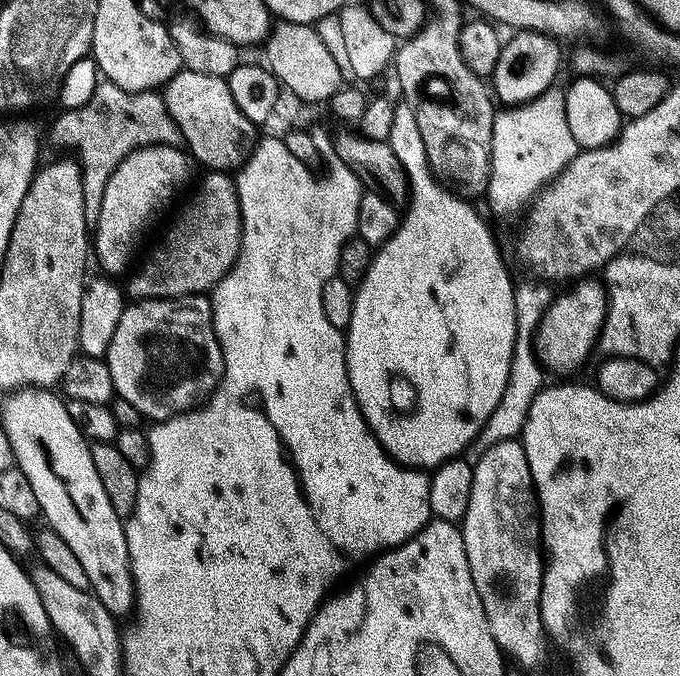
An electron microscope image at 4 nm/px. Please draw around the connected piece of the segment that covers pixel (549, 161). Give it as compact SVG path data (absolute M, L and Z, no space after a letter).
M556 91L544 92L528 104L497 111L492 139L492 177L486 200L500 216L523 213L582 151L574 134L570 134L570 122L566 122L565 93Z

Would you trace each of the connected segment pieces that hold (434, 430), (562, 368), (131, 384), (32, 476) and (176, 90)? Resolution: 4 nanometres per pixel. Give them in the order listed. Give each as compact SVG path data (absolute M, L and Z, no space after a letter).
M406 102L396 104L394 114L394 130L387 143L392 145L394 154L402 162L408 172L410 185L410 203L403 213L400 228L392 235L392 239L379 249L372 257L372 265L366 278L358 285L356 305L352 325L346 329L348 345L348 373L350 386L354 390L354 398L370 426L370 430L378 438L378 442L387 450L388 455L397 464L408 470L435 470L447 464L450 460L463 457L471 449L478 434L490 422L490 414L498 410L498 402L502 402L502 394L506 394L506 382L510 382L510 366L514 358L516 345L516 289L512 284L512 276L504 265L504 256L500 253L500 244L492 233L492 228L476 213L475 203L457 194L451 187L445 186L432 171L426 142L422 142L422 130L418 130L418 118L414 110Z
M585 278L575 286L569 287L568 290L569 292L565 296L560 297L559 295L553 301L548 313L544 315L544 321L536 332L536 357L540 359L540 363L549 373L557 372L558 375L564 376L560 378L571 377L568 375L578 371L591 358L592 352L594 356L600 342L600 335L604 332L604 323L608 317L608 290L601 281L599 284L596 278Z
M203 295L187 296L181 300L142 300L129 303L122 314L122 322L118 322L118 334L114 334L114 342L110 342L106 363L114 378L117 397L130 402L130 406L134 406L134 410L138 410L141 417L148 419L149 416L152 422L163 422L172 420L176 416L183 416L185 412L193 411L201 402L207 401L208 397L220 387L221 380L224 379L224 355L222 354L222 346L216 340L211 299L207 295Z
M25 388L17 390L7 397L4 404L4 431L10 438L10 446L14 446L16 463L23 474L30 480L38 498L40 516L48 519L47 527L74 550L78 562L86 569L86 578L90 578L92 595L98 597L102 606L110 610L117 618L131 617L136 607L136 580L132 577L132 563L128 553L128 530L125 521L110 506L110 497L106 494L106 486L102 486L102 478L98 478L98 470L94 466L94 458L89 441L78 430L74 418L70 418L67 403L52 390Z
M181 70L163 89L162 95L164 105L178 126L183 143L188 143L187 151L195 163L197 160L198 163L205 164L205 169L213 172L232 174L241 167L242 157L252 155L253 141L244 140L240 144L240 124L246 130L253 125L250 118L242 114L238 102L234 102L234 94L227 80L210 78L210 74L194 74Z

